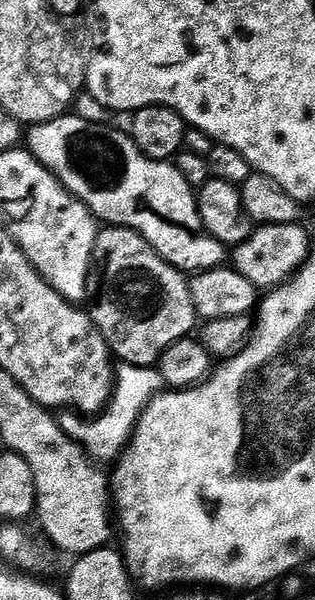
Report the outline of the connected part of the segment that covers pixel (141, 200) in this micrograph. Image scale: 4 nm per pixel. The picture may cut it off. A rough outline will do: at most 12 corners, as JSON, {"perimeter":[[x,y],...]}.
{"perimeter":[[66,114],[28,150],[186,274],[226,263],[176,163]]}

